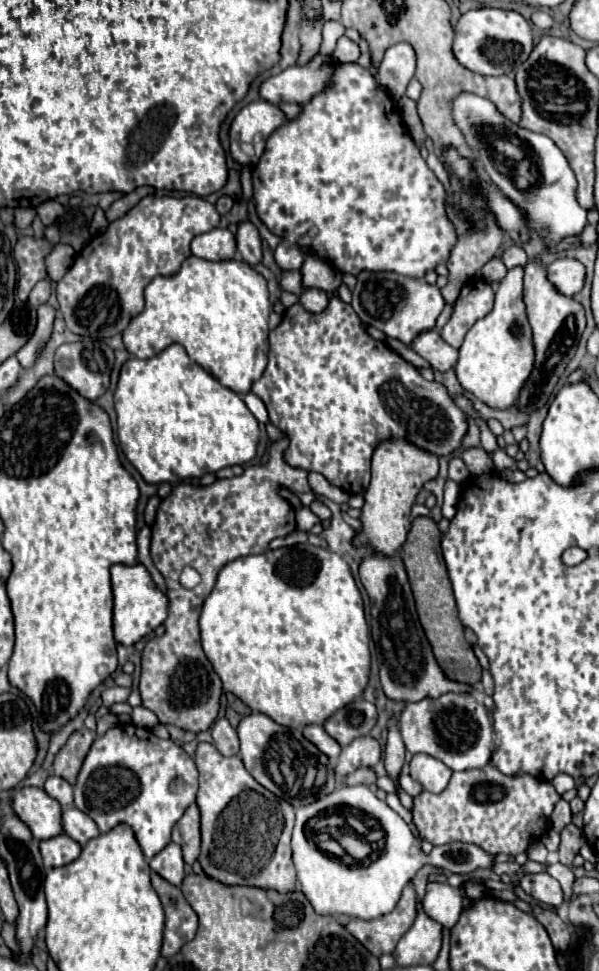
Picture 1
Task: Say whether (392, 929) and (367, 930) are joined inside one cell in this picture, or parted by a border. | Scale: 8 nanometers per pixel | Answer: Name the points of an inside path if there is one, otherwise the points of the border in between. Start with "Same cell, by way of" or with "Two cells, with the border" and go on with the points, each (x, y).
Same cell, by way of (379, 928)

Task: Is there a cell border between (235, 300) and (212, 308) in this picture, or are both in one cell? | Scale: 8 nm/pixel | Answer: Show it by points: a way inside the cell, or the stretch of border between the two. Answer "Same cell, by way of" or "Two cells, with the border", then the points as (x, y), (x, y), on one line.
Same cell, by way of (232, 303)

